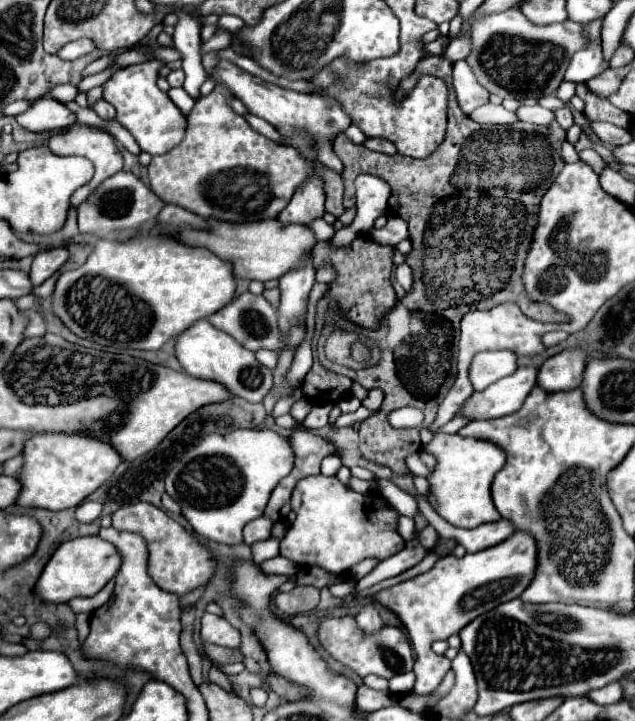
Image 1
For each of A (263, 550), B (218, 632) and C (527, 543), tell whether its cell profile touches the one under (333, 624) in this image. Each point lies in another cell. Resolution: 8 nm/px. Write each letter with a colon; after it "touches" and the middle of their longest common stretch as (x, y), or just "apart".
A: apart
B: apart
C: touches (412, 650)

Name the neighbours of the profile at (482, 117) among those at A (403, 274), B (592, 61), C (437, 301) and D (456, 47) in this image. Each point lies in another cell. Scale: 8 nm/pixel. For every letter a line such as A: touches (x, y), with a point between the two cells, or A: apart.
A: apart
B: apart
C: touches (489, 124)
D: apart

